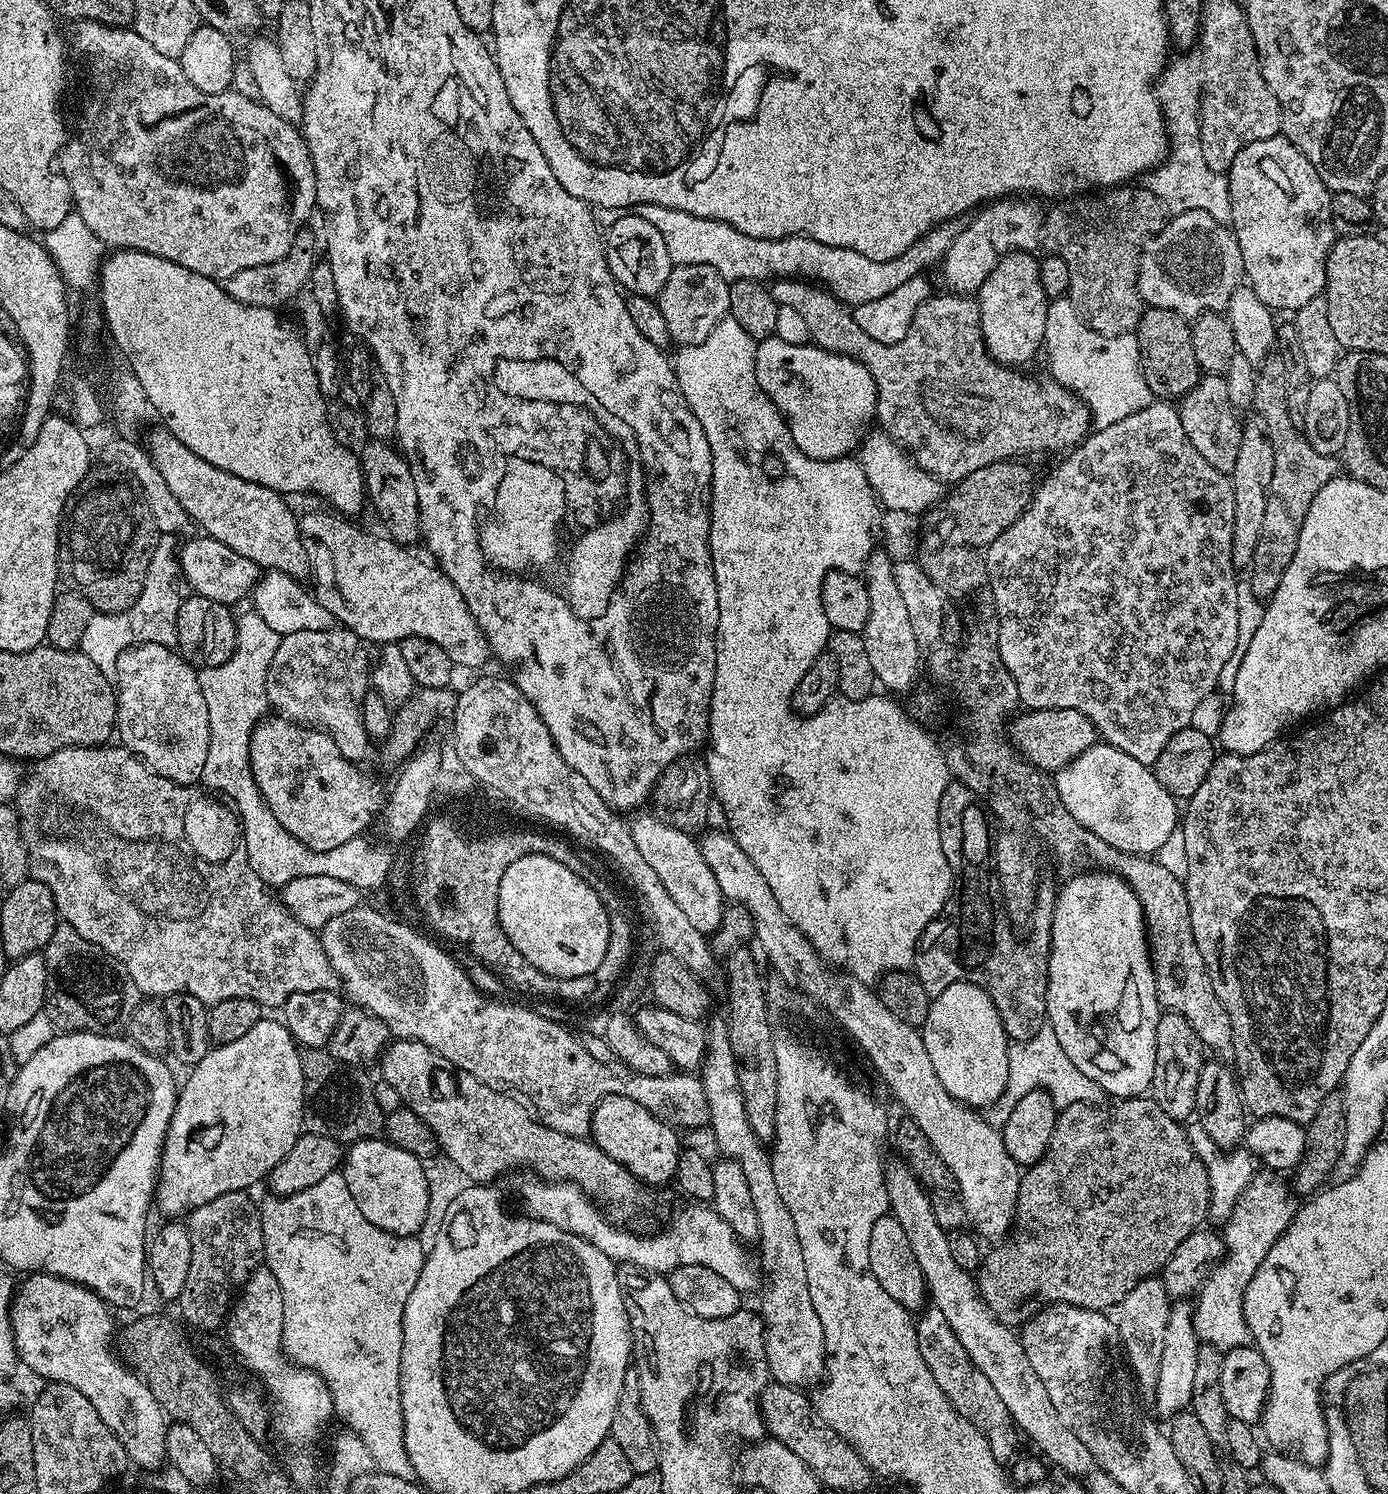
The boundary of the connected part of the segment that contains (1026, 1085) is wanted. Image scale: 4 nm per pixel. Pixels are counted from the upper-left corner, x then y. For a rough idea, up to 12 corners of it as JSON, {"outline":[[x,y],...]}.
{"outline":[[1051,1026],[1009,1043],[1004,1093],[986,1119],[1003,1126],[1036,1088],[1057,1109],[1102,1096],[1066,1058]]}

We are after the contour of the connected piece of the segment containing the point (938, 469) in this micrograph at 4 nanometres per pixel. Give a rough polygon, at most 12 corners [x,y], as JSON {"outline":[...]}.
{"outline":[[804,278],[772,297],[876,380],[875,423],[955,482],[1075,448],[1079,396],[984,346],[980,305],[929,295],[874,342]]}

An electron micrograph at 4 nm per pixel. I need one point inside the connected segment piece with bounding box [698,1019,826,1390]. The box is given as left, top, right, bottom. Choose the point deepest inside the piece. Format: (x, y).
(794, 1338)

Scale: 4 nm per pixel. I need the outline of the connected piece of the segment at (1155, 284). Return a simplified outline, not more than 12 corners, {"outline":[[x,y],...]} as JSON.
{"outline":[[1175,213],[1140,254],[1149,308],[1223,313],[1244,276],[1228,224]]}

